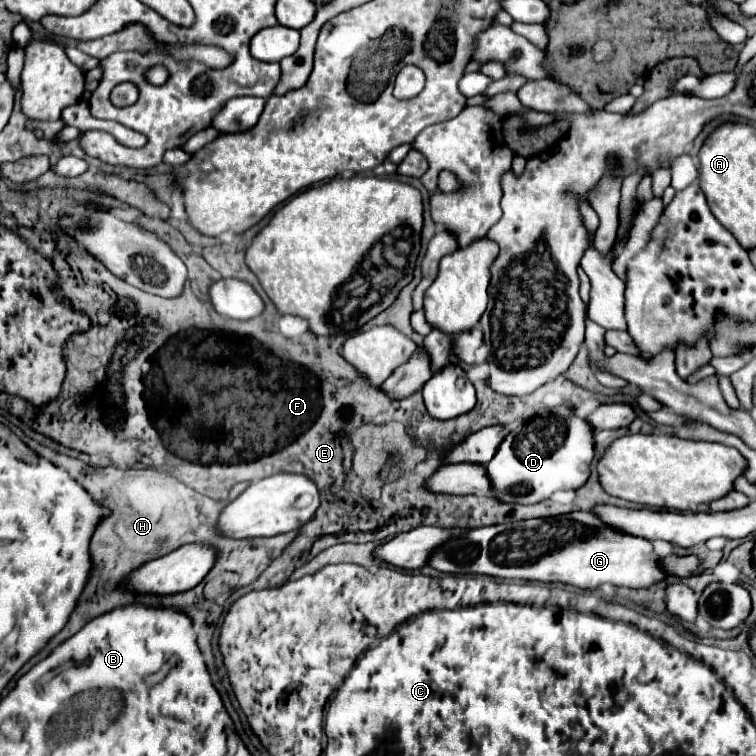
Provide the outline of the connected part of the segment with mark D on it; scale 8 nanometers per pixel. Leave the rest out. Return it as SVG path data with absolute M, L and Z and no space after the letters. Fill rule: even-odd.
M561 406L555 410L547 410L543 416L529 418L519 432L507 434L493 460L487 464L487 474L493 484L493 490L503 502L535 504L557 490L581 488L581 484L585 484L585 480L589 480L591 476L593 458L595 458L595 430L589 428L589 422L585 418L575 416L575 410L571 406Z

